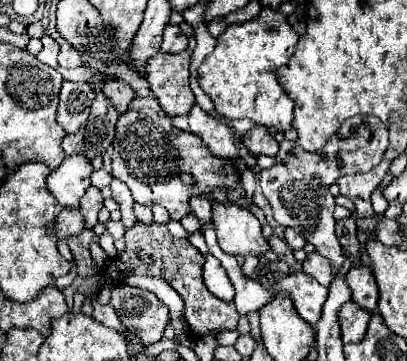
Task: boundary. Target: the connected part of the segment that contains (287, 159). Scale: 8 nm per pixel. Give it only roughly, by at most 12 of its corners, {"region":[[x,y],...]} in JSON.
{"region":[[348,118],[320,152],[280,142],[258,184],[274,220],[332,268],[344,250],[328,188],[378,166],[388,128]]}

